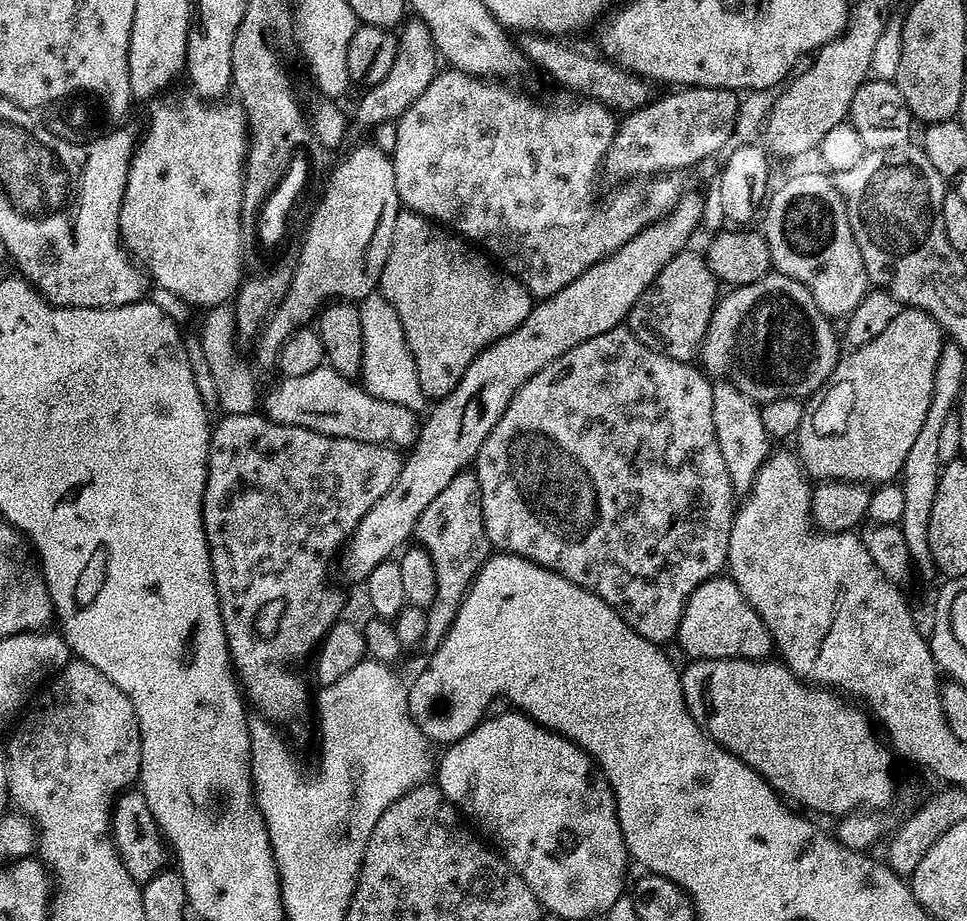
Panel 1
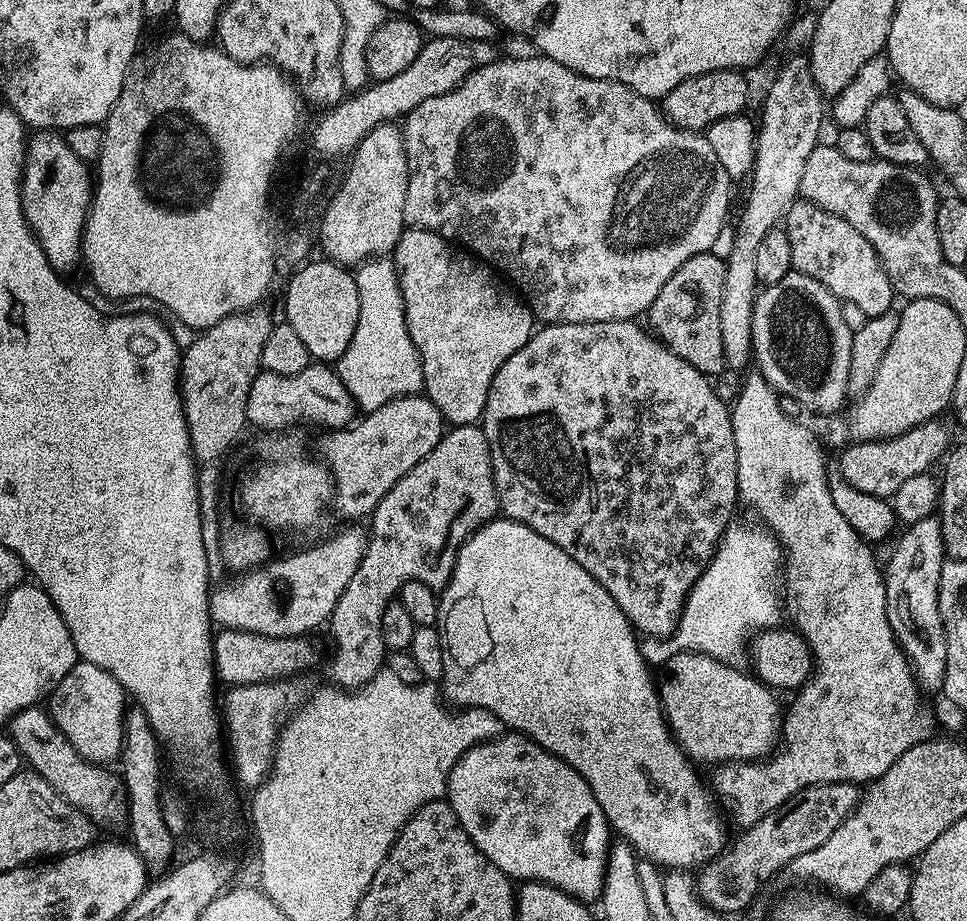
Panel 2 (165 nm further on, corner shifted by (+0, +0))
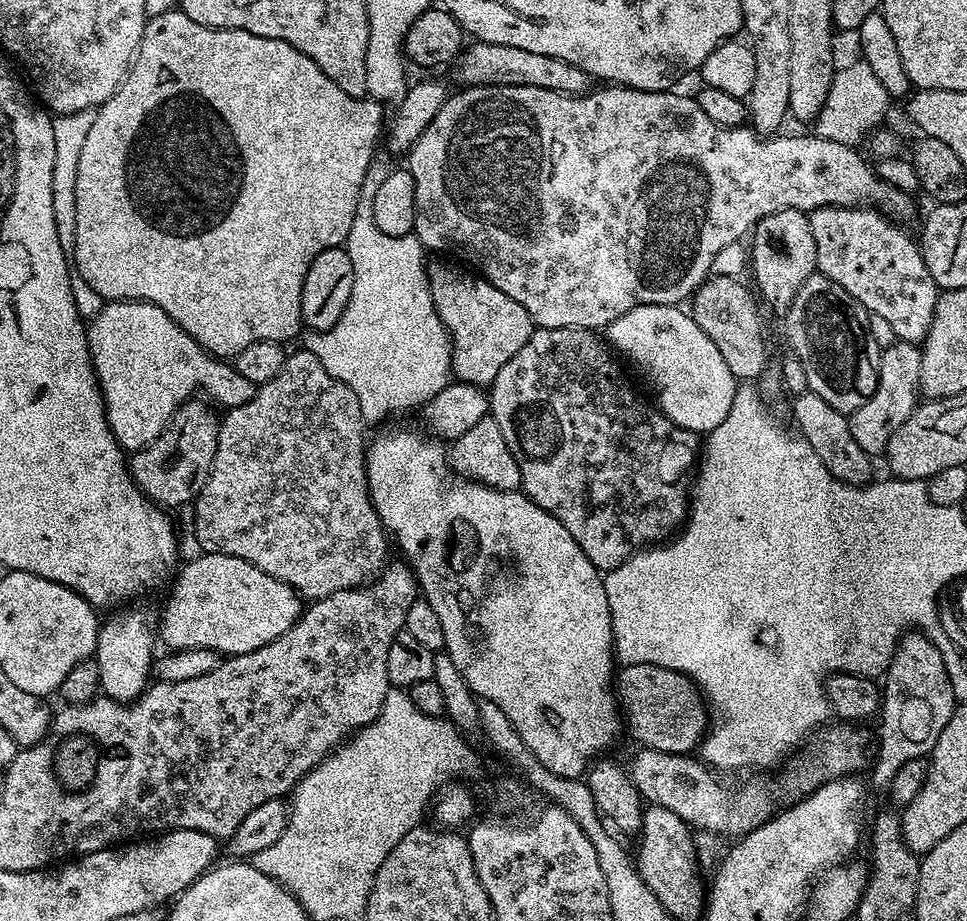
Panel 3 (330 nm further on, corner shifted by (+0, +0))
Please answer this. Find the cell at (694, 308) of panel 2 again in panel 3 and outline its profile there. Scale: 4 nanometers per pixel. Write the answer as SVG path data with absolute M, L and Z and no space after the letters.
M709 275L708 279L696 289L690 300L690 305L692 304L690 315L696 319L698 326L702 326L702 330L706 330L706 338L710 338L714 346L718 346L726 366L730 366L730 374L734 374L737 381L752 382L752 379L768 364L764 328L760 325L761 305L749 285L748 289L742 281L735 280L732 276L716 275Z

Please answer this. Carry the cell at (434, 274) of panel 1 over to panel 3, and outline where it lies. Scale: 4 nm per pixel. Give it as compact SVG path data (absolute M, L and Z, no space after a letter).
M429 263L428 281L438 318L442 318L448 339L452 341L453 377L461 384L490 386L498 378L498 370L526 346L534 331L532 319L510 294L502 294L485 276L459 263L448 263L452 264Z

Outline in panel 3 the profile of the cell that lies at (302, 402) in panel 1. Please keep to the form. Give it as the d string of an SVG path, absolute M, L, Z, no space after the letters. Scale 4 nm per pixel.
M113 300L103 307L87 325L88 349L92 355L96 381L100 383L100 393L104 396L104 413L108 425L120 447L129 453L154 442L173 414L197 393L205 392L200 394L224 410L237 408L254 398L257 385L252 384L250 378L242 378L242 374L238 374L231 363L212 355L198 341L190 338L190 334L186 334L186 330L182 330L182 326L178 326L178 322L174 322L166 310L145 300Z

